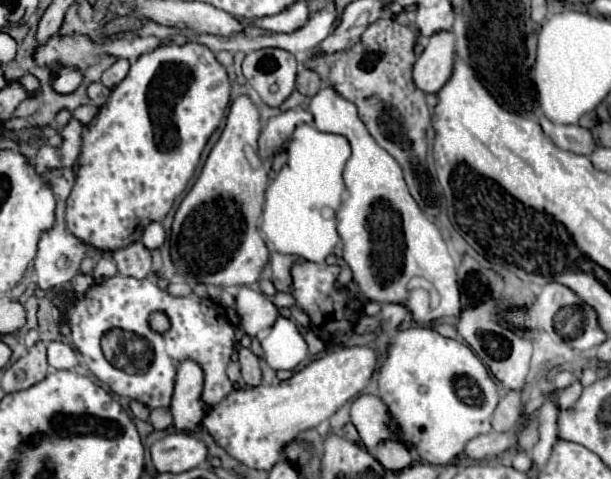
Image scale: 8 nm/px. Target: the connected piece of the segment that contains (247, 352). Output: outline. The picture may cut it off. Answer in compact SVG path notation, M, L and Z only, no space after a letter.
M239 349L239 363L241 363L241 375L245 385L257 387L261 385L261 369L259 369L259 359L251 353L251 349Z

